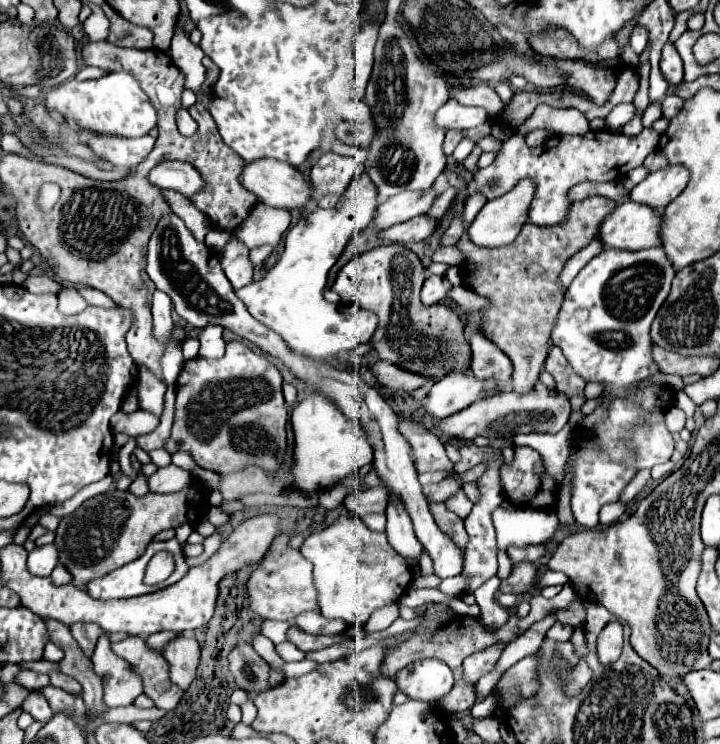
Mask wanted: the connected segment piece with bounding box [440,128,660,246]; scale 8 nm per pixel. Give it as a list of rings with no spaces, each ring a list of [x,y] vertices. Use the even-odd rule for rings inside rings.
[[[644,128],[642,134],[638,134],[634,138],[628,138],[624,134],[616,134],[610,130],[590,130],[584,136],[570,136],[570,134],[552,136],[542,146],[542,152],[538,154],[536,148],[526,146],[522,136],[512,134],[508,140],[504,140],[502,150],[498,152],[496,160],[490,166],[478,170],[472,176],[472,180],[468,182],[466,194],[462,198],[454,200],[454,204],[452,204],[454,218],[452,218],[448,230],[442,234],[440,246],[452,246],[460,240],[462,224],[464,224],[464,204],[472,194],[480,192],[488,200],[492,200],[492,198],[498,198],[498,196],[510,192],[510,188],[514,188],[524,178],[530,178],[536,182],[536,192],[534,192],[532,204],[528,208],[528,222],[532,222],[536,226],[550,226],[550,224],[554,226],[556,222],[562,222],[562,218],[566,218],[566,208],[570,206],[570,200],[566,194],[572,186],[576,186],[578,182],[584,182],[584,180],[610,182],[610,180],[622,178],[632,168],[642,166],[644,158],[658,148],[658,138],[660,138],[660,134],[654,130],[648,130],[648,128]],[[492,178],[498,178],[498,186],[490,188],[488,182]]]

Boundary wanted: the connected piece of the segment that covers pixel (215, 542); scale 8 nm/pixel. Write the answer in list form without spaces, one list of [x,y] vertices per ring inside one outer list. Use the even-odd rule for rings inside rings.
[[[216,532],[216,534],[212,534],[210,538],[206,538],[206,542],[204,542],[204,552],[202,552],[200,556],[196,556],[196,558],[186,558],[186,562],[188,562],[188,564],[194,564],[194,566],[206,562],[206,560],[220,548],[220,544],[222,544],[222,534]]]

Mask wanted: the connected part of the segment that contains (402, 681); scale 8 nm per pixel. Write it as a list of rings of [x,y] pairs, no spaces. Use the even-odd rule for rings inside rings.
[[[418,660],[396,674],[398,688],[414,700],[434,702],[452,688],[452,670],[440,660]]]

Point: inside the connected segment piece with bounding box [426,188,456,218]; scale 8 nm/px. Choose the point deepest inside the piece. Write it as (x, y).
(438, 209)

